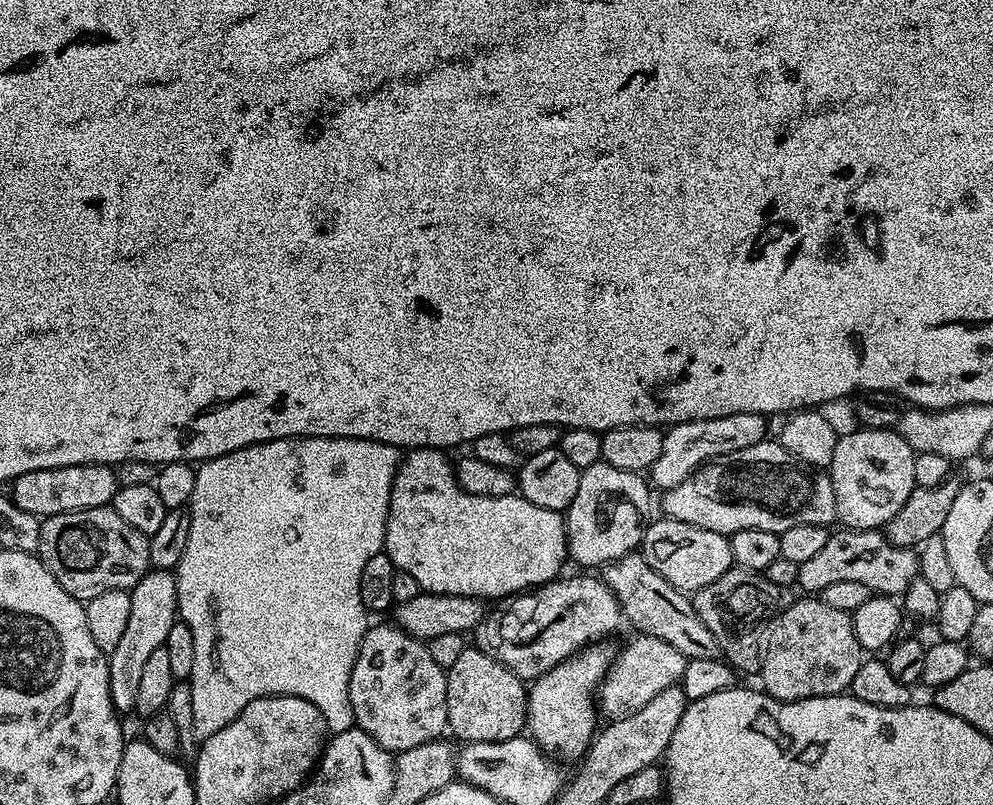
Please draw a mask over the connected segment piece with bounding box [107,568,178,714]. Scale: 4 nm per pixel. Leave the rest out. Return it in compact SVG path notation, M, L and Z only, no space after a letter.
M152 568L128 592L130 598L130 619L126 621L126 631L114 650L107 653L110 674L110 698L117 713L132 712L136 707L136 695L142 675L142 666L154 650L163 648L170 626L178 622L176 607L176 578L169 569Z

